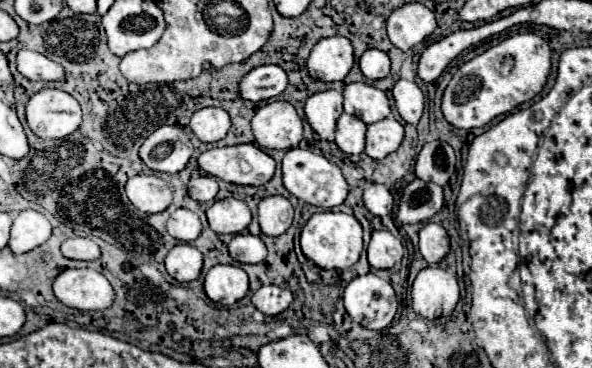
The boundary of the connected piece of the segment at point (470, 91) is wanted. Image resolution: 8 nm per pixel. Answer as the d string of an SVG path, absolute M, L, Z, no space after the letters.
M514 34L510 38L506 38L504 42L488 48L486 52L482 52L480 56L472 58L470 62L466 62L464 66L460 66L456 70L456 74L452 76L450 84L444 90L442 96L442 114L444 118L454 126L454 128L480 128L490 124L496 116L508 114L512 112L516 106L530 102L536 94L540 94L540 90L544 88L548 76L550 76L550 46L546 40L542 40L536 34Z

